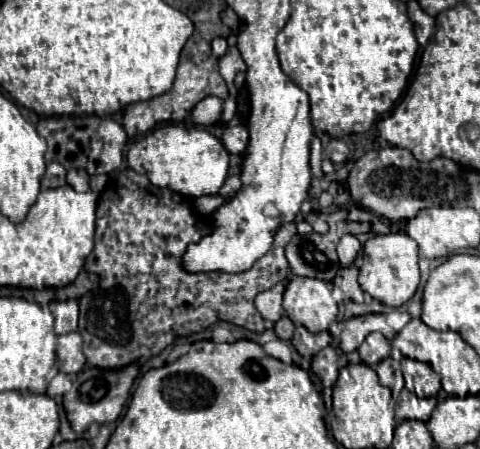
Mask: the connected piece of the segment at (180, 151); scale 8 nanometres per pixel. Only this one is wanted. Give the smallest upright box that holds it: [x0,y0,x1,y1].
[127,124,229,196]

